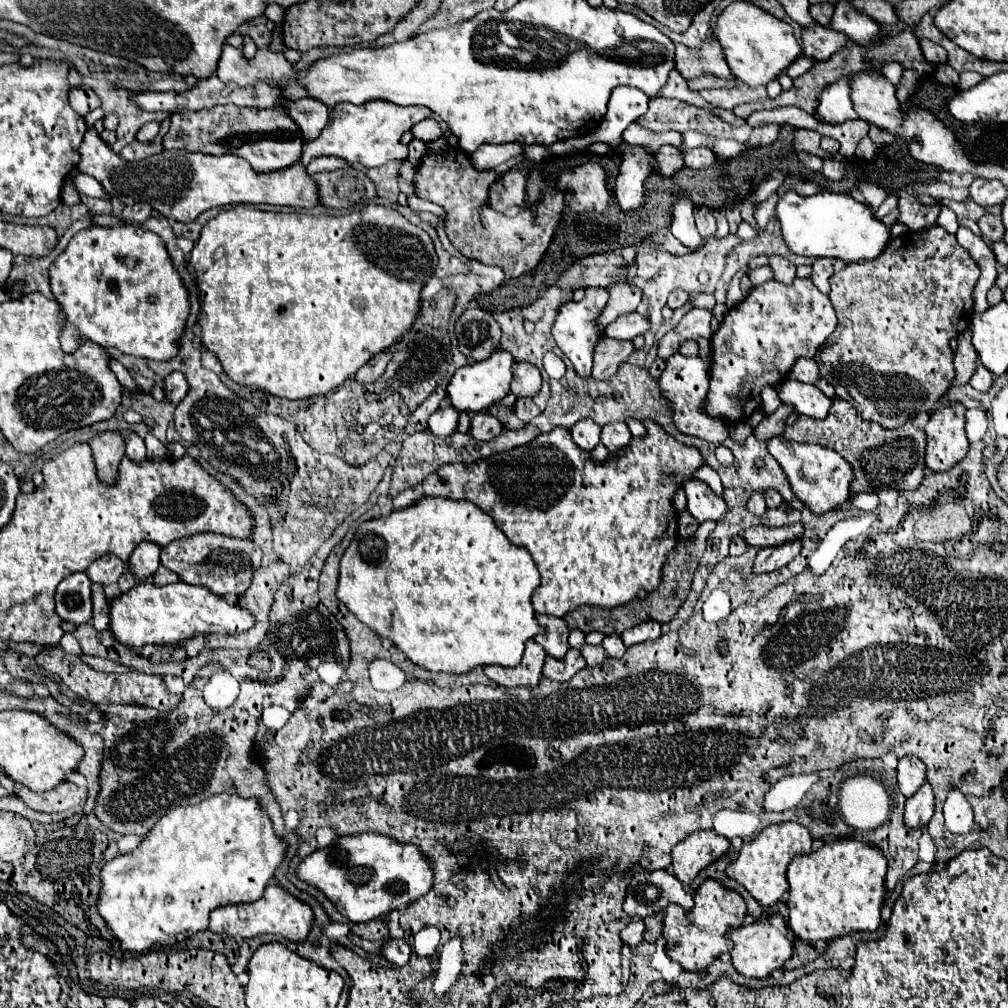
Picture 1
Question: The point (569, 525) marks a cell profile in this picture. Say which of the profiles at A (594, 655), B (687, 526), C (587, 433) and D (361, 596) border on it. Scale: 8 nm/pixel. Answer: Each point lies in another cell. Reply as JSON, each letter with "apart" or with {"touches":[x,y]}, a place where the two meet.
{"A":"apart","B":{"touches":[676,526]},"C":{"touches":[576,443]},"D":{"touches":[497,527]}}

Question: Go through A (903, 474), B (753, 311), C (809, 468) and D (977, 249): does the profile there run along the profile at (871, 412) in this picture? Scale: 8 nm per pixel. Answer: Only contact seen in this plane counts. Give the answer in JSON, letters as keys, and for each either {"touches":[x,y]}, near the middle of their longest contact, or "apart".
{"A":{"touches":[869,420]},"B":{"touches":[836,321]},"C":"apart","D":{"touches":[977,267]}}

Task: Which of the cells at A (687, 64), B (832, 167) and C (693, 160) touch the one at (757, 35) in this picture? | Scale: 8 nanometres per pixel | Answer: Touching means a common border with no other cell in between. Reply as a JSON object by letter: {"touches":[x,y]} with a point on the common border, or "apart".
{"A":{"touches":[723,53]},"B":"apart","C":"apart"}

